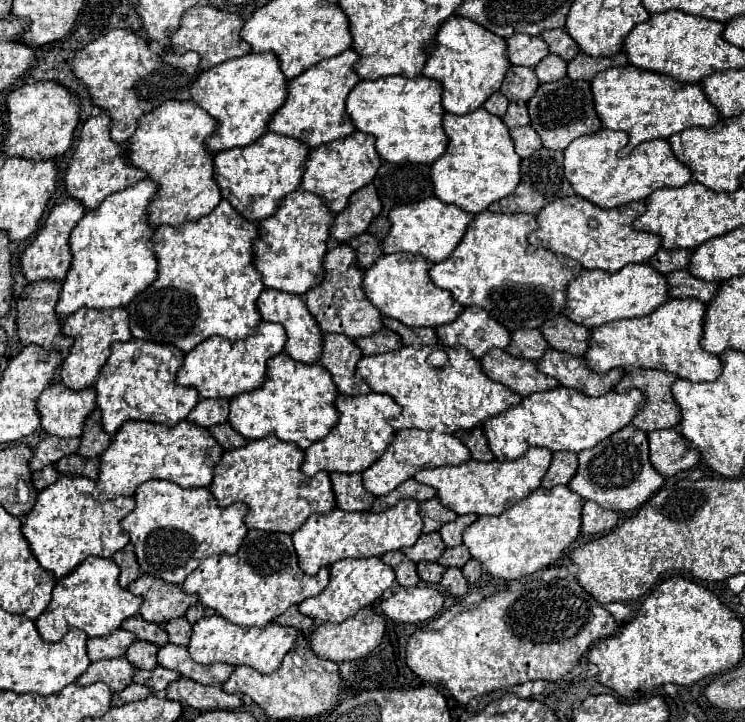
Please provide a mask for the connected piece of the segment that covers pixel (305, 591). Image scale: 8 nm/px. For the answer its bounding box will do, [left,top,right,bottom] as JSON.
[181,531,329,627]

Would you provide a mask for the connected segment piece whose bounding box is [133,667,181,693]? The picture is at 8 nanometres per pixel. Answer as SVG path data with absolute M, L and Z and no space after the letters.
M157 667L153 671L137 669L135 675L133 675L133 681L151 687L157 693L157 691L165 691L167 685L177 681L179 677L181 677L181 673L177 673L177 671L171 671L171 669L165 669L165 667Z

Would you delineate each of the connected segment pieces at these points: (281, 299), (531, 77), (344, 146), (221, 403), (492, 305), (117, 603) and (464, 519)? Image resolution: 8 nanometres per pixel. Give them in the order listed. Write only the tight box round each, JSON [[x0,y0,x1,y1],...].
[[257,289,323,363],[501,65,539,101],[301,131,381,213],[187,399,229,427],[429,211,583,331],[35,557,143,643],[441,515,479,547]]

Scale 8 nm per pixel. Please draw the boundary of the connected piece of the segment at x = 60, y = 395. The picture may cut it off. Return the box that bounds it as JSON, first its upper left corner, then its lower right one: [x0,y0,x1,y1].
[37,385,97,437]

